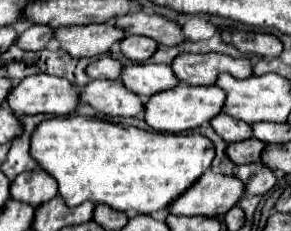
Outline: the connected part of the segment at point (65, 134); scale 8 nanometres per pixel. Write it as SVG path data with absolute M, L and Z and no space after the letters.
M56 116L42 120L32 132L30 156L58 182L58 194L70 208L90 200L94 204L108 204L120 212L152 214L168 208L172 200L186 192L200 178L200 174L210 168L210 162L214 160L214 146L202 134L160 134L138 130L134 126L122 128L86 116Z

